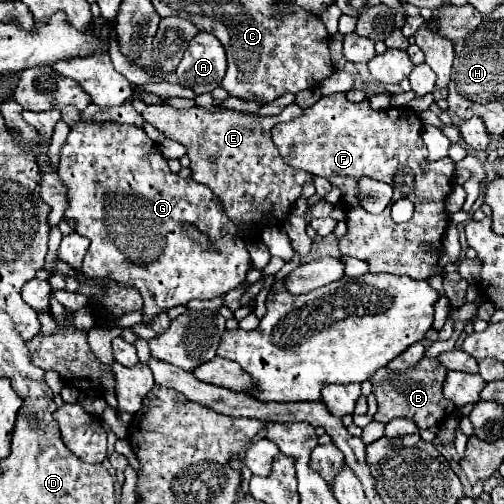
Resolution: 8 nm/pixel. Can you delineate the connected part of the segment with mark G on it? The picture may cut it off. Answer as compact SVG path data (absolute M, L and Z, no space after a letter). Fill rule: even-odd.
M84 123L70 125L66 143L60 149L58 175L68 187L68 211L66 217L76 221L76 233L90 239L90 249L84 259L82 273L92 279L112 279L120 287L134 287L144 303L144 323L152 323L156 315L184 305L192 299L214 299L236 289L248 269L250 255L244 241L238 237L236 225L222 211L220 199L196 183L192 177L182 179L172 173L158 145L136 125L120 123ZM184 225L194 225L214 241L212 247L202 249L200 243L184 233Z

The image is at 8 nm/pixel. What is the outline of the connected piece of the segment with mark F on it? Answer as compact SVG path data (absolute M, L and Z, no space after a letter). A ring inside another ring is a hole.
M344 93L318 99L312 107L288 123L278 123L272 129L272 139L282 159L310 175L320 175L330 181L332 187L342 191L342 205L346 205L348 231L338 239L342 255L350 255L368 263L368 273L408 275L412 279L428 279L436 275L438 251L442 237L450 223L450 215L444 209L444 199L452 191L455 162L450 157L429 162L428 173L420 171L420 163L426 161L428 149L420 137L420 117L408 107L390 107L386 111L370 109L368 101L350 103ZM372 177L382 183L390 183L396 199L410 199L414 203L414 215L408 223L394 223L390 211L370 215L358 201L358 179Z

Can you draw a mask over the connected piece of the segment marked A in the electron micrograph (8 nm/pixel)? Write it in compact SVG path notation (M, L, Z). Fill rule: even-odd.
M198 33L190 41L176 69L180 85L192 89L196 95L220 87L224 73L226 73L226 53L212 33Z

